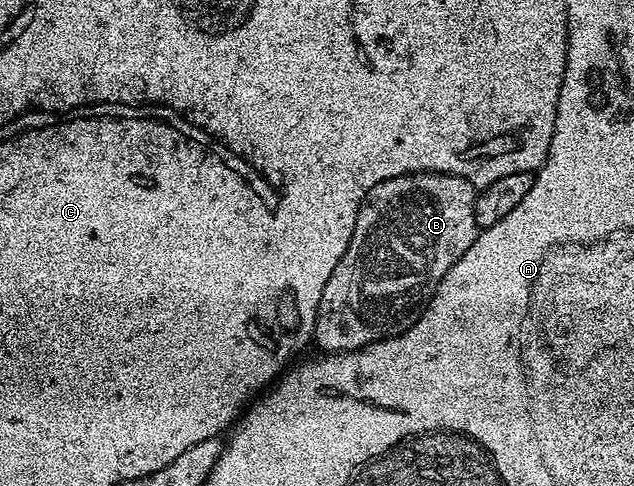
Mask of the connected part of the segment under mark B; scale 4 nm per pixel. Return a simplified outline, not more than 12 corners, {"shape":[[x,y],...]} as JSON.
{"shape":[[478,187],[371,188],[319,300],[318,351],[410,330],[475,244]]}

